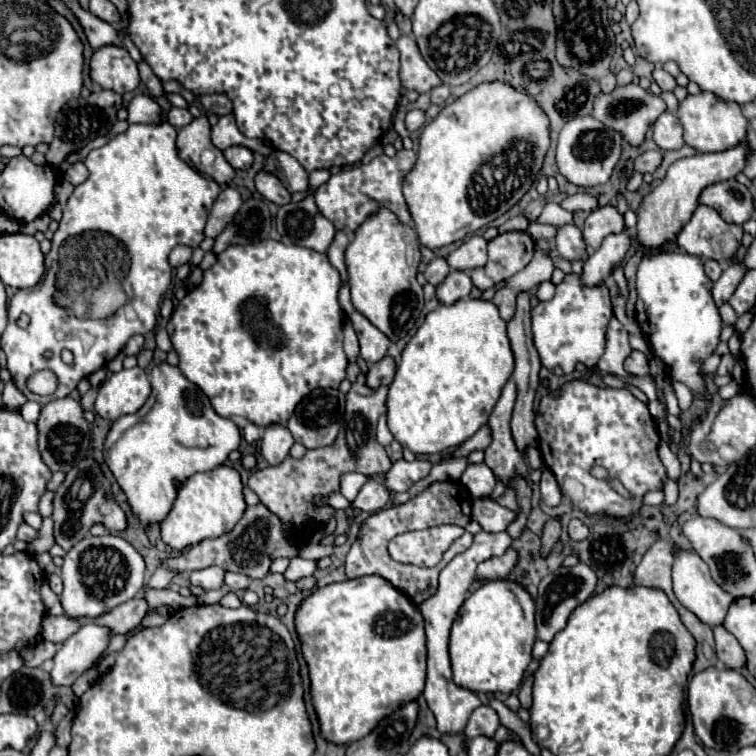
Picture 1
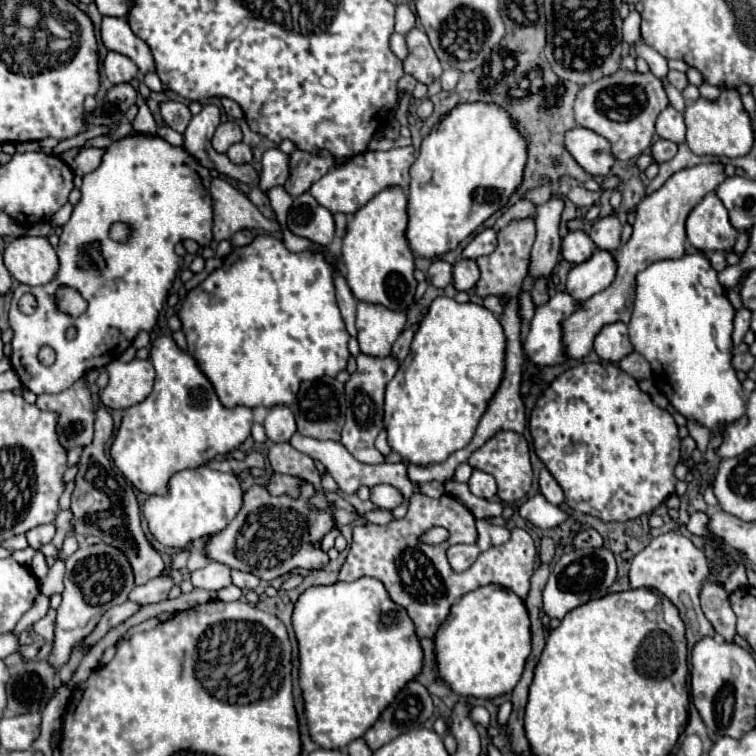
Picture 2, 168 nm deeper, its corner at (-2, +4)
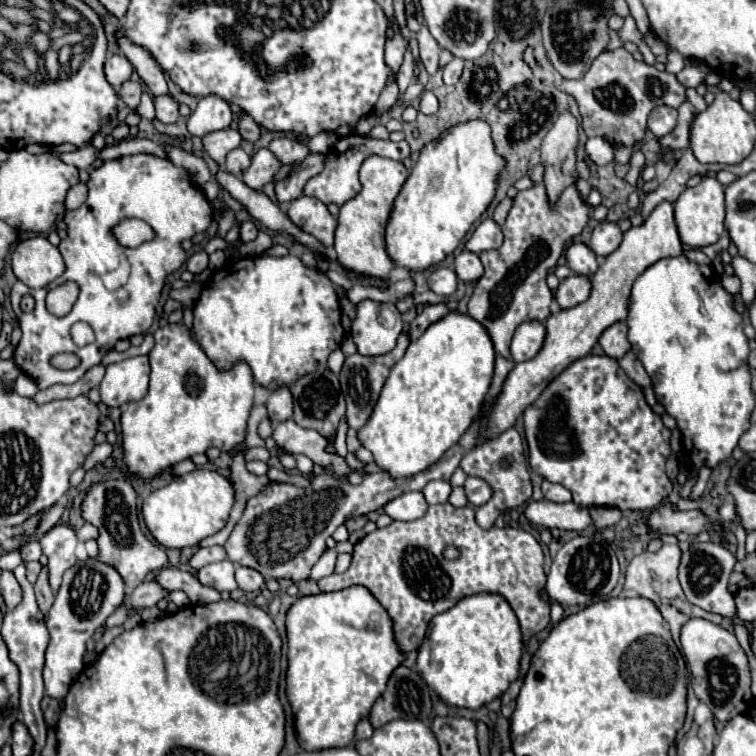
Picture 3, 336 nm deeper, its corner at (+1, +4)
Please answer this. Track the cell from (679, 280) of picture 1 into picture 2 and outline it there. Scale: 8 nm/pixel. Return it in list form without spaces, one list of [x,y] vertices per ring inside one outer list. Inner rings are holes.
[[[685,254],[677,260],[659,260],[637,274],[629,340],[635,352],[649,360],[653,368],[653,380],[673,408],[687,420],[695,420],[699,426],[709,428],[713,434],[721,434],[729,424],[739,420],[745,414],[747,404],[747,394],[743,392],[743,386],[731,364],[733,318],[735,308],[731,306],[725,288],[717,282],[717,272],[701,254]]]

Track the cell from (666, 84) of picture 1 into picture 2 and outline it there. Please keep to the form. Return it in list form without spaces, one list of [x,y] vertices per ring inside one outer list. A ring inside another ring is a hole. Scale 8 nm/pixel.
[[[671,70],[671,72],[667,74],[667,78],[669,78],[669,82],[671,82],[677,90],[685,90],[685,88],[687,88],[687,84],[689,84],[689,80],[687,80],[687,74],[685,74],[685,72]]]

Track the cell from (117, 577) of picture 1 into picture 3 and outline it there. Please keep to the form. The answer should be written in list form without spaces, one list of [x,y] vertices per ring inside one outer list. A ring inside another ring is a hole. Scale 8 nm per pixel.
[[[98,556],[78,560],[64,574],[64,582],[54,598],[46,622],[50,632],[50,644],[46,648],[46,664],[44,664],[44,684],[48,696],[64,698],[68,694],[70,684],[84,668],[82,656],[86,650],[86,642],[106,622],[106,618],[122,604],[122,598],[124,598],[122,576],[116,572],[114,566],[104,564]]]

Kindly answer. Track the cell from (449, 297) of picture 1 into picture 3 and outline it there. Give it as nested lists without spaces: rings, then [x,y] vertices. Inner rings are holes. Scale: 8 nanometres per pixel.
[[[464,250],[462,254],[456,256],[454,270],[456,270],[456,276],[458,276],[462,282],[476,282],[476,280],[482,276],[484,266],[482,266],[478,254],[472,254],[472,252]]]

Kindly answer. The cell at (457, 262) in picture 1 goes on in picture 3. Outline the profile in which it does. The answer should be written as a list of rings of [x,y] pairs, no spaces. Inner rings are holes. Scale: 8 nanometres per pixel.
[[[486,218],[474,230],[470,240],[466,242],[466,250],[474,252],[474,254],[480,254],[480,252],[486,252],[486,250],[500,248],[500,244],[502,244],[502,230],[500,230],[500,226],[492,218]]]

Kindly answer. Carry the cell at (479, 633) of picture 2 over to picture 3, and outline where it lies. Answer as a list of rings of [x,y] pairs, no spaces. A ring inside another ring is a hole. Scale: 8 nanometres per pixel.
[[[492,592],[470,594],[432,618],[428,636],[418,650],[418,670],[442,700],[476,710],[502,696],[516,680],[522,646],[518,618],[504,596]]]

